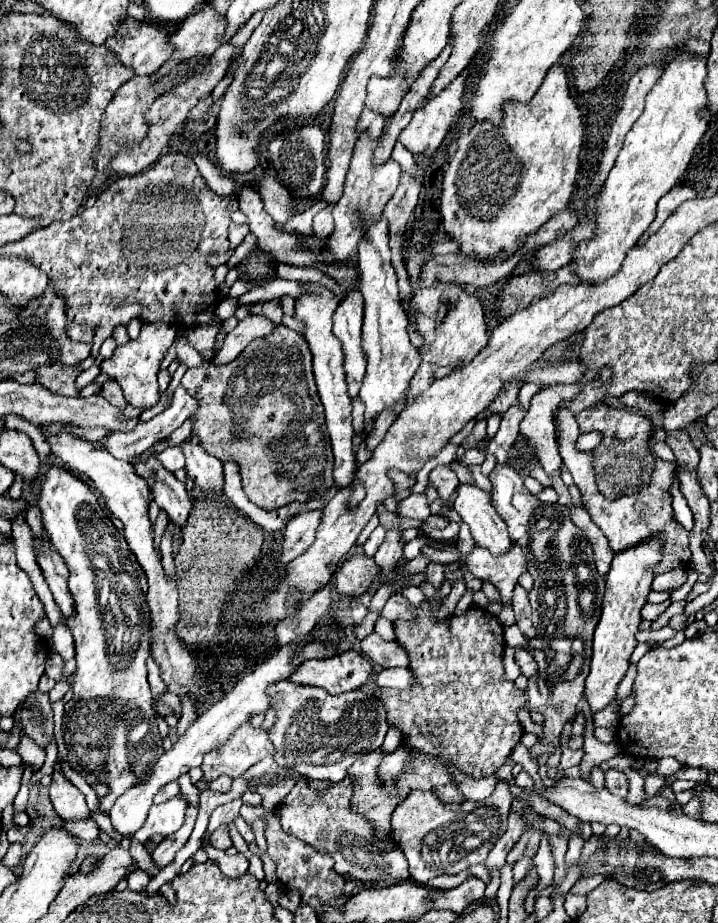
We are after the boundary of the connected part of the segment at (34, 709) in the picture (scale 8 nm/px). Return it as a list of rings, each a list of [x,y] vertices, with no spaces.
[[[36,690],[28,700],[24,700],[20,708],[20,726],[26,736],[30,736],[36,744],[46,748],[50,740],[54,740],[54,724],[52,724],[52,706],[46,692]]]

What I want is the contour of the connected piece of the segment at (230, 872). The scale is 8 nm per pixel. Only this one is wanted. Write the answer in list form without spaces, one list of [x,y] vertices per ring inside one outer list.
[[[212,848],[212,852],[206,852],[210,856],[210,860],[214,860],[216,864],[220,864],[222,872],[228,878],[236,878],[248,872],[248,858],[244,854],[232,854],[232,852],[222,852]]]

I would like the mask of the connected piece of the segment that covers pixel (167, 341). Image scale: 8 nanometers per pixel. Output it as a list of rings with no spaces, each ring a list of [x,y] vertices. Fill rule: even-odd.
[[[146,322],[136,340],[130,340],[126,346],[116,348],[112,358],[102,360],[102,364],[100,364],[102,372],[106,372],[112,380],[116,380],[120,384],[126,400],[132,406],[144,410],[144,408],[152,408],[160,400],[156,374],[158,374],[158,366],[160,366],[164,354],[168,352],[168,348],[172,346],[174,338],[176,338],[176,328],[174,326],[160,324],[160,322],[154,322],[154,324]]]

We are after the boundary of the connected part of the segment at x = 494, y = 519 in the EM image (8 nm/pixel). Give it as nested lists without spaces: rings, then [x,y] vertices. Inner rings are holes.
[[[460,484],[454,510],[470,526],[470,534],[476,546],[482,546],[490,550],[494,556],[498,556],[508,552],[508,548],[512,546],[512,540],[506,532],[504,520],[496,514],[490,502],[492,502],[490,496],[482,492],[478,486]]]

